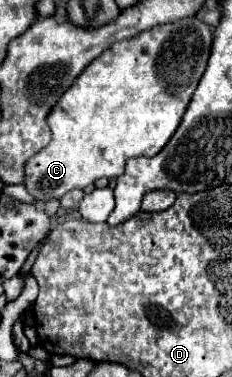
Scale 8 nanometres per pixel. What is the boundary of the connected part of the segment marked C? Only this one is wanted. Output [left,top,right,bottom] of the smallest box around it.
[25,16,213,204]

